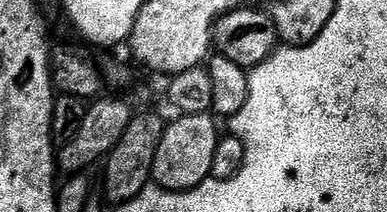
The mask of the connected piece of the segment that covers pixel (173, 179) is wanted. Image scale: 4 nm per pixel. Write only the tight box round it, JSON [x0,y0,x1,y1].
[152,112,221,192]

